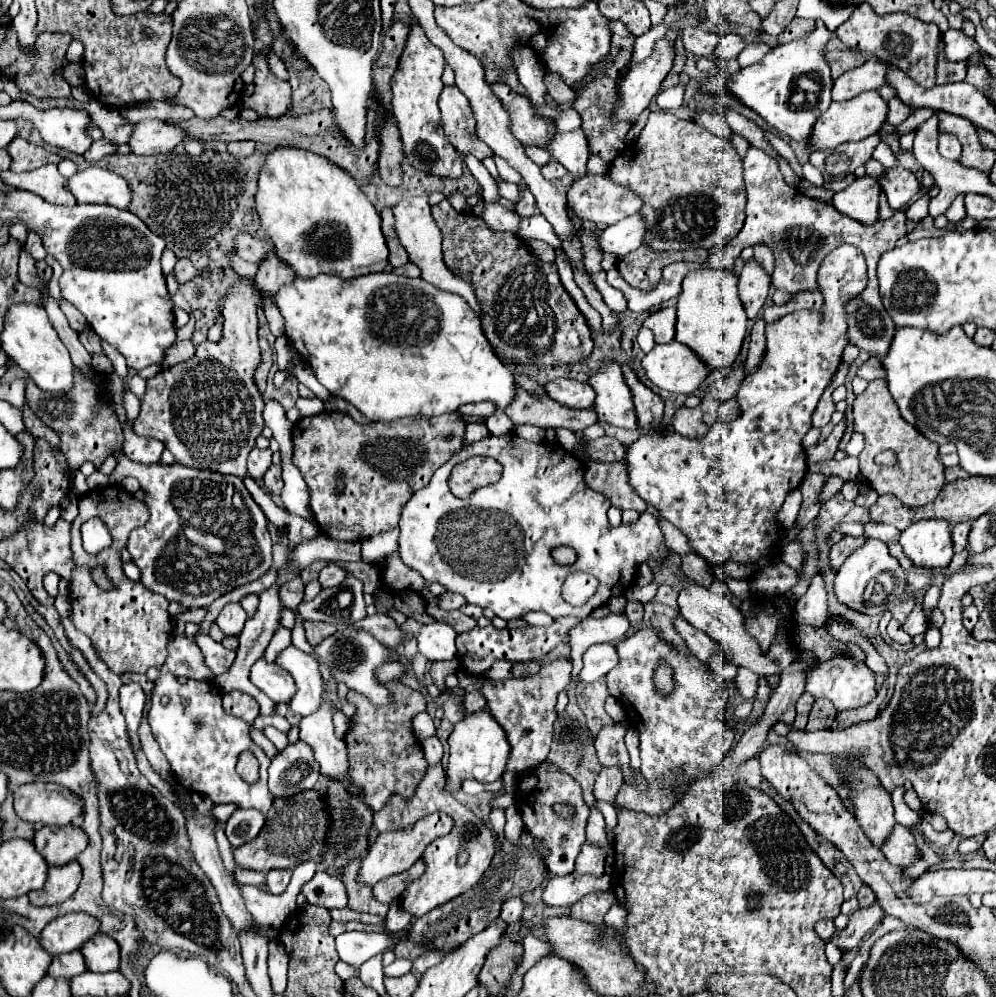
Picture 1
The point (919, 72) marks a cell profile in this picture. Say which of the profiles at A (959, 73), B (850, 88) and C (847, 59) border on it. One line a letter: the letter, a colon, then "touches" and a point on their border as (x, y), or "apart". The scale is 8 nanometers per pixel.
A: touches (935, 72)
B: touches (880, 59)
C: touches (858, 50)

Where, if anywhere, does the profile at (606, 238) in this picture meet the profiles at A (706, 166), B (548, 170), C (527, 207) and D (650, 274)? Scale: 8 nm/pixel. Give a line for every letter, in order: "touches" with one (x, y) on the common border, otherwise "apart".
A: touches (646, 226)
B: apart
C: apart
D: touches (630, 252)

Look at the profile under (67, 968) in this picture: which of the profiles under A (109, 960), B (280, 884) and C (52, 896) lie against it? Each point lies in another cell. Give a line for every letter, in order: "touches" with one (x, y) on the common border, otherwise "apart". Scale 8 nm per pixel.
A: touches (84, 959)
B: apart
C: apart

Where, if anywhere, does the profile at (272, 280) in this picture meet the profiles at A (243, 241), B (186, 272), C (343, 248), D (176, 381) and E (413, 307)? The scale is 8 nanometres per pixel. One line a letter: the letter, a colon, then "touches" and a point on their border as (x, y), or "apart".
A: touches (264, 256)
B: apart
C: touches (283, 261)
D: touches (259, 290)
E: touches (283, 284)

